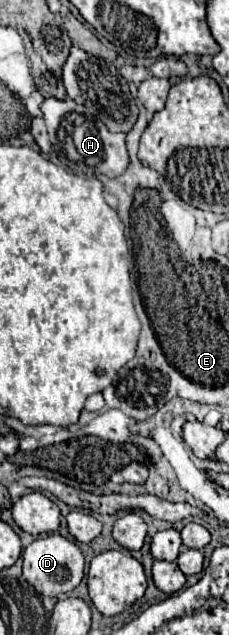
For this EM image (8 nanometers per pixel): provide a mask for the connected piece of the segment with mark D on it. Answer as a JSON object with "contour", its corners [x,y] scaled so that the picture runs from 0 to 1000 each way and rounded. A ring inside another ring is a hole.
{"contour":[[[214,841],[214,844],[179,844],[162,850],[144,850],[109,869],[100,869],[100,910],[188,939],[214,939],[214,942],[249,942],[258,935],[301,935],[328,923],[354,920],[362,913],[362,872],[345,866],[345,860],[293,847],[275,847],[266,841]]]}

